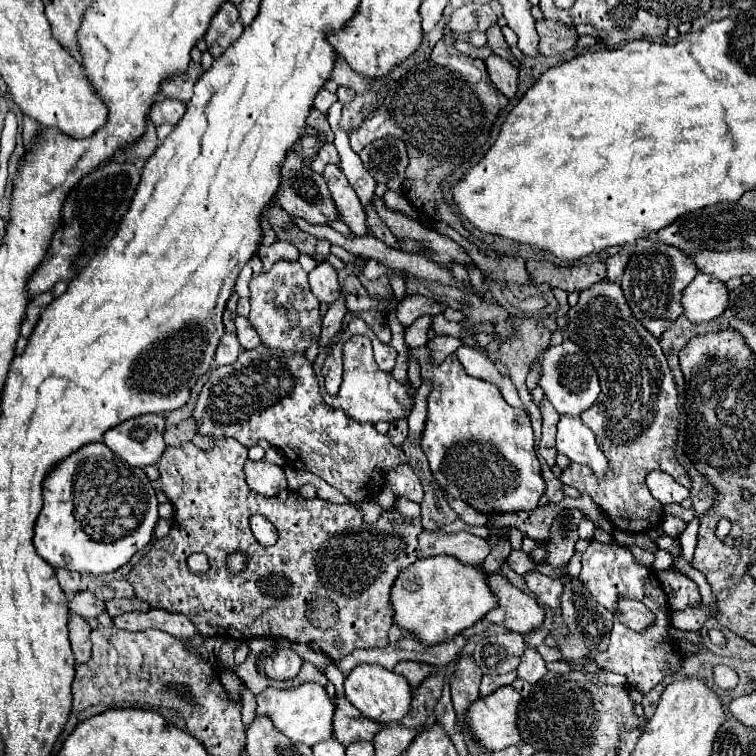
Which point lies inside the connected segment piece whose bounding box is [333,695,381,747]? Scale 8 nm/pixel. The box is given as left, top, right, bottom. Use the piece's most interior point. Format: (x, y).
(348, 725)

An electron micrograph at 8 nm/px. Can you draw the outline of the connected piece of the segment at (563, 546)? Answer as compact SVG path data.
M565 509L557 515L557 519L553 521L553 527L551 527L551 541L549 541L549 545L545 545L547 563L551 563L555 567L567 565L567 561L575 553L573 547L579 539L577 527L579 527L581 519L583 519L583 513L579 509Z

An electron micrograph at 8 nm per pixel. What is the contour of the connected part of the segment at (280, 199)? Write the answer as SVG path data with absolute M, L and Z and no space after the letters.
M289 149L289 153L281 165L281 185L275 193L275 201L289 215L303 217L315 225L325 225L325 223L337 219L337 211L335 211L335 205L333 205L333 199L331 199L325 179L321 175L317 175L311 167L307 167L295 149Z

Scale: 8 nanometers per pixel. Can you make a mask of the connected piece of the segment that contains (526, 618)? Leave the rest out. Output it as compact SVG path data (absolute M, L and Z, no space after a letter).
M491 573L487 575L487 579L491 593L499 601L499 605L485 615L489 623L505 625L509 631L519 631L519 633L527 633L543 623L545 611L533 597L513 587L499 573Z

